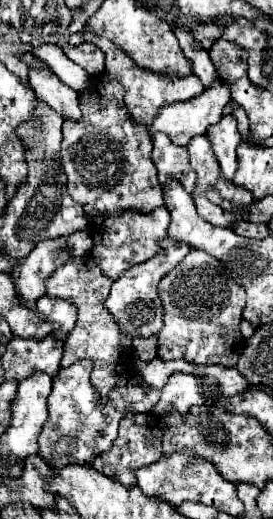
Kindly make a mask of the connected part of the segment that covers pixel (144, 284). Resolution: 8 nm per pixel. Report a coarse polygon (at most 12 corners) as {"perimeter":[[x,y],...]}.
{"perimeter":[[166,252],[114,280],[104,308],[130,338],[158,336],[158,282],[188,252]]}

